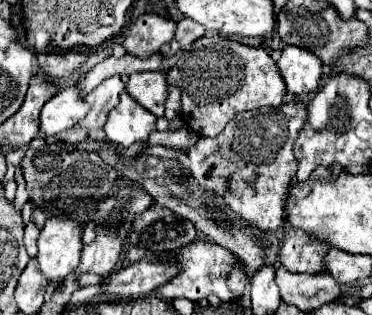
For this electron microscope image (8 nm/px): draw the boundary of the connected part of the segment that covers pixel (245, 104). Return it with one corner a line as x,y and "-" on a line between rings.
220,35
202,37
168,71
168,85
182,89
182,119
200,137
216,137
236,113
264,105
278,107
286,85
266,49
248,47

